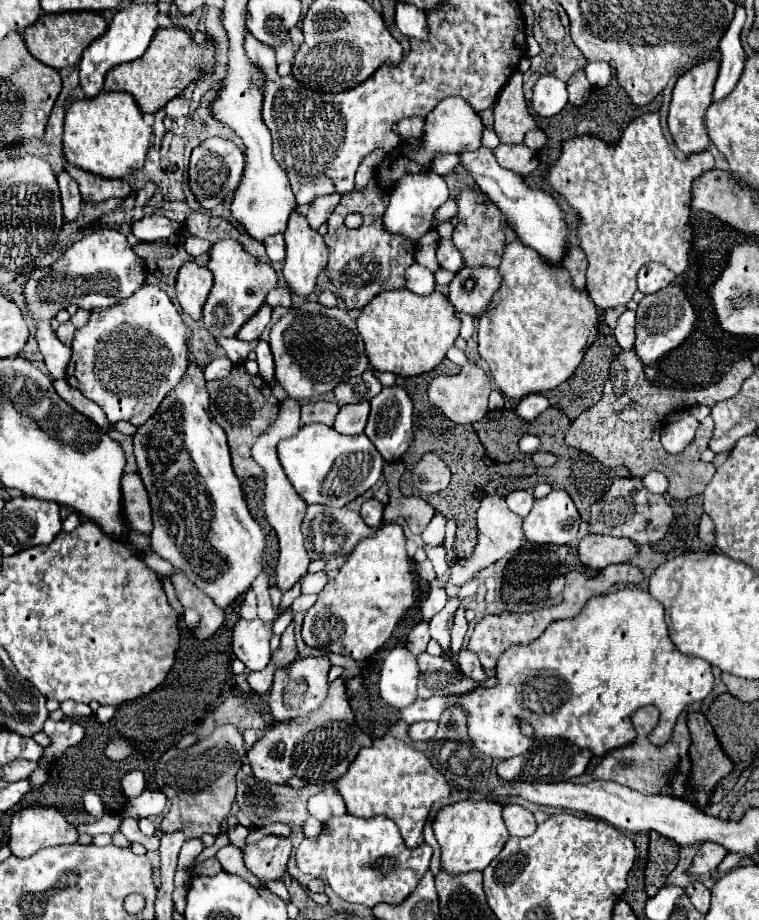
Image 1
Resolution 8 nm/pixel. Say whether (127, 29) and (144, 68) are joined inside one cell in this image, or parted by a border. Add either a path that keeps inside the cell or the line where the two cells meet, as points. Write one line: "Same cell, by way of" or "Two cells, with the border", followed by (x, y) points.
Two cells, with the border (103, 89), (106, 74), (112, 68), (118, 66), (118, 64), (140, 59), (140, 56), (143, 56), (144, 52), (148, 49), (156, 30), (159, 28)

